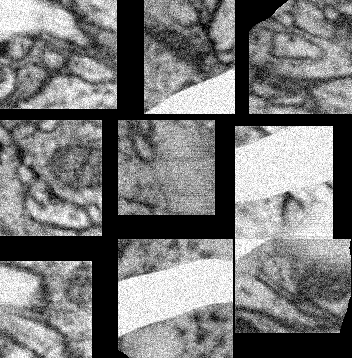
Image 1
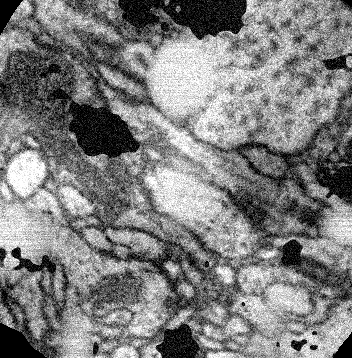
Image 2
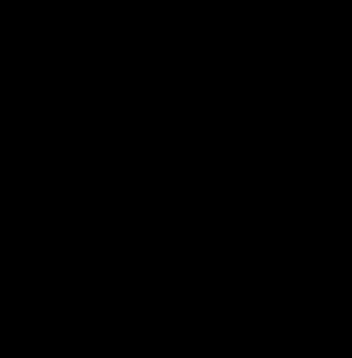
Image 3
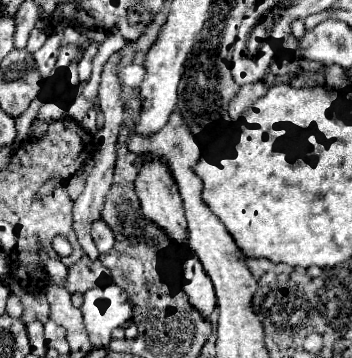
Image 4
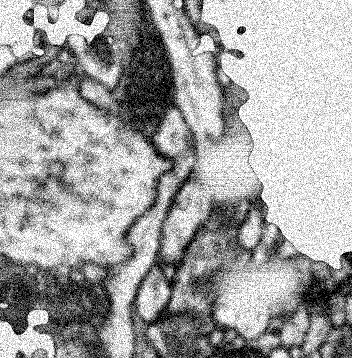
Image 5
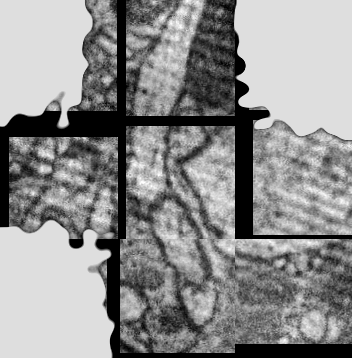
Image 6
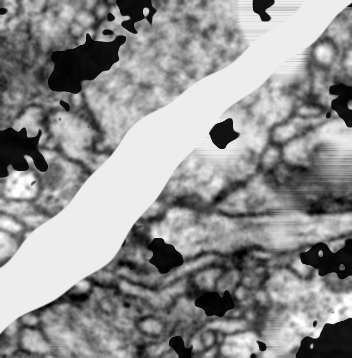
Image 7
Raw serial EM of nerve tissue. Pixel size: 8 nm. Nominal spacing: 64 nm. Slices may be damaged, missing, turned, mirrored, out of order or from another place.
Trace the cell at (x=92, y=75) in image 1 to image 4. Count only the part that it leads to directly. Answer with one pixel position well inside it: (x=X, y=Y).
(x=247, y=94)

